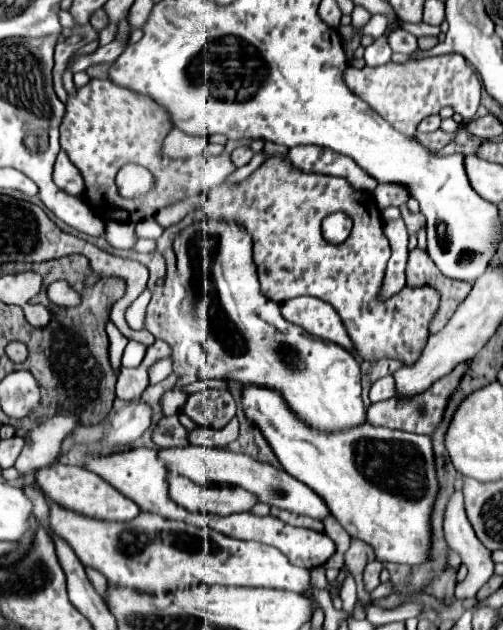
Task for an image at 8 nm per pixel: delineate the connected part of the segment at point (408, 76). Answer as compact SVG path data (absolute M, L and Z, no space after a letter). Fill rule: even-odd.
M443 54L421 60L411 60L405 64L383 64L377 68L353 68L349 66L343 74L345 84L373 110L385 118L397 132L413 136L423 118L437 114L443 106L451 106L465 120L471 120L479 108L481 82L475 70L459 54Z

